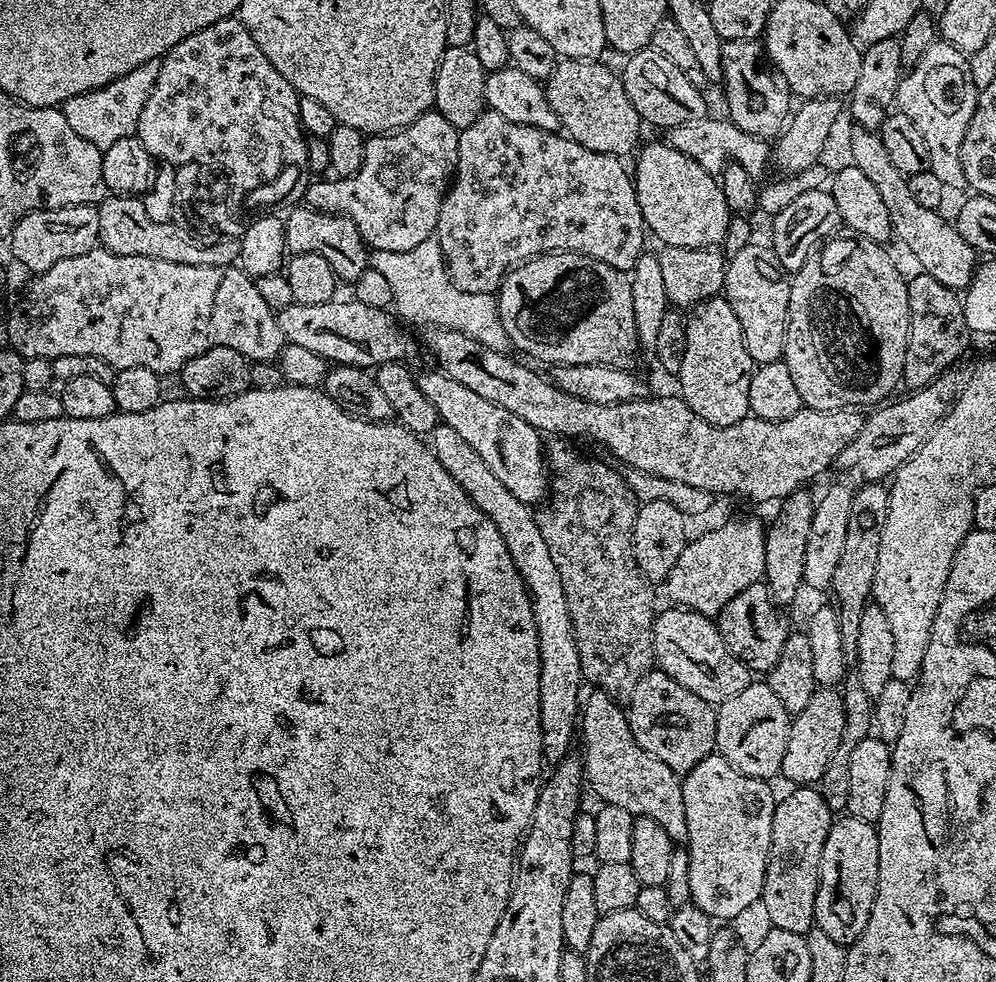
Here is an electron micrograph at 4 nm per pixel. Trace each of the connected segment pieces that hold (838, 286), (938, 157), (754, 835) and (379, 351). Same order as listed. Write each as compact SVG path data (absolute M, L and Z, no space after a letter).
M843 226L836 229L830 236L825 236L822 243L813 248L812 253L802 262L802 266L791 277L790 306L788 307L788 329L784 339L784 365L794 377L794 386L798 386L801 405L814 410L827 408L847 408L849 406L864 406L860 404L879 405L893 395L896 384L901 383L906 362L906 342L910 334L910 306L908 305L908 280L896 269L894 261L888 257L889 249L883 244L876 244L866 234L858 234L858 230L850 230Z
M937 42L922 54L920 61L901 79L895 107L914 126L918 126L926 147L930 149L930 171L942 178L945 186L965 183L962 170L962 138L966 138L966 126L976 109L978 83L972 77L969 57L953 44Z
M713 754L702 758L686 773L682 780L682 798L686 802L686 830L688 838L686 847L689 852L689 882L691 903L697 904L707 916L711 916L720 922L731 922L735 915L741 913L750 902L761 899L764 895L764 879L766 878L766 862L770 854L770 830L774 822L774 810L776 809L777 797L772 796L773 785L767 780L759 780L753 776L742 774L729 762L726 757L719 754Z
M355 298L340 299L313 304L293 302L279 309L276 321L280 323L285 341L305 350L314 350L314 354L332 364L356 364L369 370L391 360L411 361L416 352L416 340L391 311L366 306L366 302L358 302Z

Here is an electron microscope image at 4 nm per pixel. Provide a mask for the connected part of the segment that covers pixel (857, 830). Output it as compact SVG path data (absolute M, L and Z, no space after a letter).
M840 814L833 819L830 834L822 846L820 881L814 902L815 927L826 930L830 938L851 942L866 930L870 910L878 890L878 838L877 825L851 814Z

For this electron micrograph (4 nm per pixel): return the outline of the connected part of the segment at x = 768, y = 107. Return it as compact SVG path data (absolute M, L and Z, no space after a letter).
M746 38L725 40L722 45L722 68L724 100L728 103L727 119L738 129L752 136L763 138L779 136L789 119L794 97L788 91L787 82L781 80L770 67L763 43L760 40Z

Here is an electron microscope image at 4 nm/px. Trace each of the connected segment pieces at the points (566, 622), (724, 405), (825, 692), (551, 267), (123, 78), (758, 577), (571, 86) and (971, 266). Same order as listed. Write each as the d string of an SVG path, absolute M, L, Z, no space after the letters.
M437 423L430 433L430 447L446 472L458 481L472 501L498 526L498 534L506 542L510 556L514 558L516 569L528 588L528 597L532 600L534 626L538 630L538 650L540 651L540 677L538 678L538 710L542 726L542 750L545 761L555 766L569 755L571 744L578 732L578 717L582 707L582 677L578 646L572 629L570 606L566 602L566 590L562 590L562 578L550 550L542 539L542 530L538 530L536 513L527 504L523 504L496 475L477 452L462 439L451 426Z
M719 295L695 305L686 319L686 358L682 358L678 373L679 395L698 418L714 426L734 426L734 422L742 422L750 415L750 378L754 367L742 338L738 314L734 314L734 306Z
M832 686L817 687L804 709L791 717L786 758L782 758L780 767L783 779L793 780L791 783L796 786L812 786L819 782L838 742L842 742L842 726L846 726L843 695Z
M542 252L509 268L495 297L502 326L506 326L506 334L512 339L512 348L536 360L545 360L551 366L620 364L638 348L630 279L598 258L590 258L581 252Z
M150 60L142 66L134 66L134 70L114 78L101 88L66 98L62 105L66 122L70 122L74 134L82 134L82 138L86 138L88 142L102 150L114 145L120 138L133 135L138 126L142 106L146 104L146 98L154 88L159 69L160 60Z
M728 520L702 533L697 540L689 539L666 581L672 599L669 601L682 608L692 608L703 616L715 617L734 594L764 580L765 531L765 525L756 520Z
M561 59L546 81L548 101L554 114L558 114L560 128L586 150L624 158L641 143L642 121L634 102L626 98L619 75L600 63L604 62Z
M853 127L852 137L848 140L848 148L852 151L851 163L856 165L878 190L882 202L886 202L886 210L890 210L892 231L895 239L901 240L908 247L908 252L920 263L919 267L938 278L944 285L957 290L964 290L972 281L972 275L978 265L978 253L958 234L955 223L948 220L937 209L927 208L918 203L914 194L910 194L908 177L898 166L894 166L894 158L890 150L882 142L882 138L873 129Z

